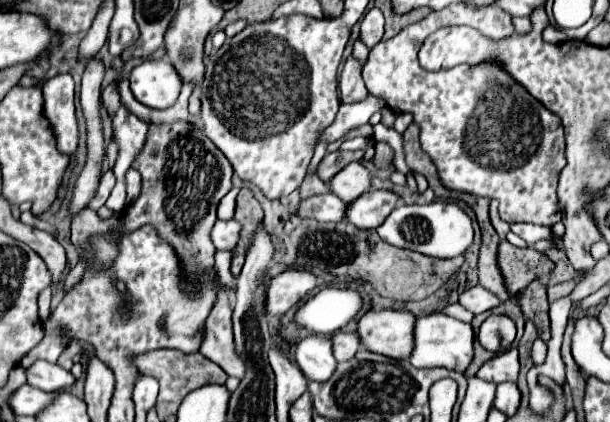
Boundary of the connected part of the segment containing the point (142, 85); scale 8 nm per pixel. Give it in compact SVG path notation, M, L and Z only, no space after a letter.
M164 58L144 60L140 66L134 66L128 80L136 100L150 108L172 106L182 86L176 70Z

